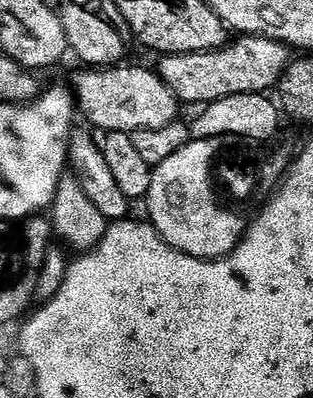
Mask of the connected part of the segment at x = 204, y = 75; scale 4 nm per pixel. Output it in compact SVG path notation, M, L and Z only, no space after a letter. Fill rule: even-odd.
M246 35L226 42L218 51L200 51L182 55L162 55L155 67L162 81L173 90L173 95L182 104L204 105L223 101L227 97L240 95L263 95L280 84L283 73L291 62L291 49L267 37Z

